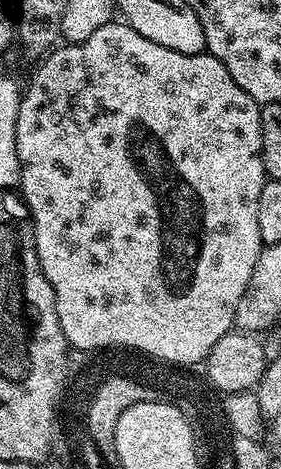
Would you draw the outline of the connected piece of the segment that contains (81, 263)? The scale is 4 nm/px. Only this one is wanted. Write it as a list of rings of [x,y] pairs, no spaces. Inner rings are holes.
[[[122,22],[101,26],[101,30],[89,34],[89,38],[80,44],[64,43],[56,47],[38,61],[37,67],[39,69],[32,74],[31,81],[25,84],[17,114],[19,183],[21,199],[31,213],[31,226],[35,229],[39,265],[48,285],[53,286],[61,330],[72,349],[115,341],[139,345],[139,348],[155,352],[161,358],[175,356],[175,336],[179,336],[181,316],[203,316],[205,304],[239,304],[249,286],[249,278],[253,278],[253,266],[257,266],[257,258],[263,253],[265,245],[261,229],[257,227],[257,202],[261,198],[261,186],[265,183],[259,117],[261,105],[245,94],[237,82],[233,82],[233,74],[225,70],[216,56],[203,52],[177,54],[177,50],[165,50],[165,46],[157,46],[157,42],[141,38],[137,30]],[[161,328],[167,330],[165,348],[159,348]]]

